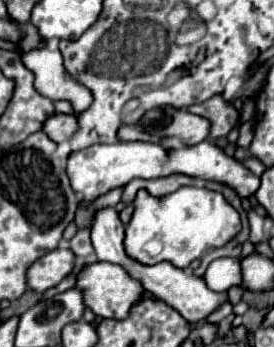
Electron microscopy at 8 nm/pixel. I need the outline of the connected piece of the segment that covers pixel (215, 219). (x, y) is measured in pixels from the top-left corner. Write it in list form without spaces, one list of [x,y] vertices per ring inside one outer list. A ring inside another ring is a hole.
[[[180,187],[178,191],[162,197],[154,197],[146,189],[140,189],[132,205],[132,219],[124,229],[124,251],[142,265],[172,261],[178,269],[186,269],[194,259],[200,259],[206,249],[224,247],[242,229],[240,213],[224,199],[222,193],[206,187]],[[146,245],[158,245],[160,253],[150,257],[144,251]]]

